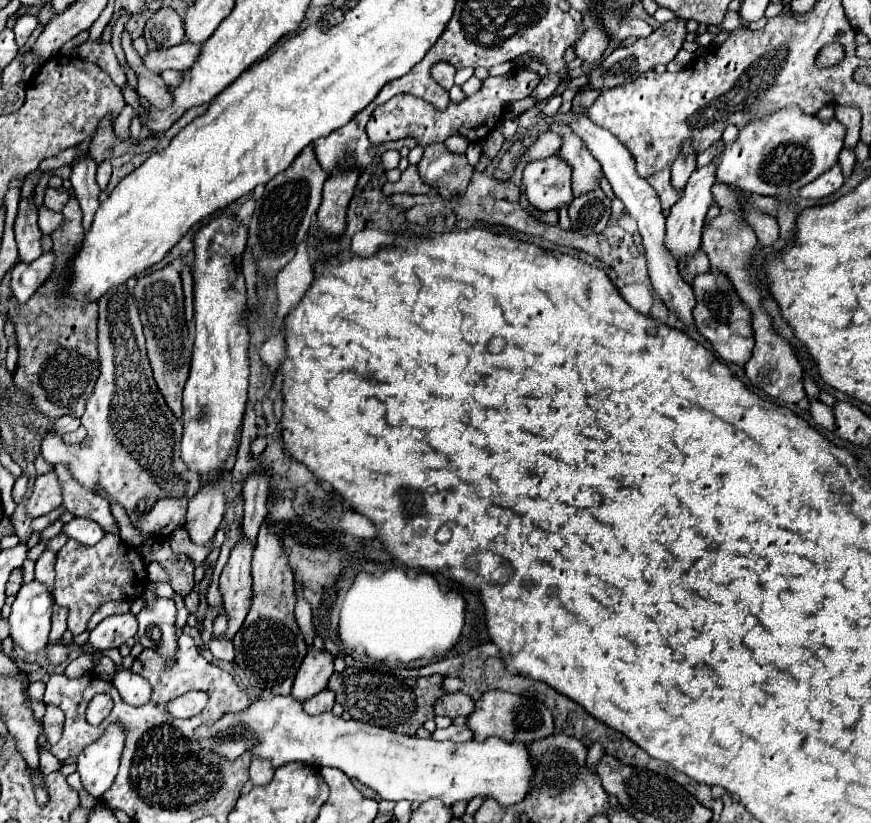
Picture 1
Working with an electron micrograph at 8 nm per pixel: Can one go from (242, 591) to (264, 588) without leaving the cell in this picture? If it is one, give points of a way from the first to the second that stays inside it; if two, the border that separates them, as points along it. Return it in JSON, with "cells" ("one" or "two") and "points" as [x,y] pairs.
{"cells":"two","points":[[232,642],[239,629],[243,626],[252,603],[251,569],[252,554],[255,548],[254,542]]}

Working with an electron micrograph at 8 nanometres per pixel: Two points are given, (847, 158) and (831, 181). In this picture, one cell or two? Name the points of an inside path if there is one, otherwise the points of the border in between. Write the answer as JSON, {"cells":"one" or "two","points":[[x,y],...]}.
{"cells":"two","points":[[838,164],[841,166],[842,174],[844,175],[844,178],[846,180]]}

